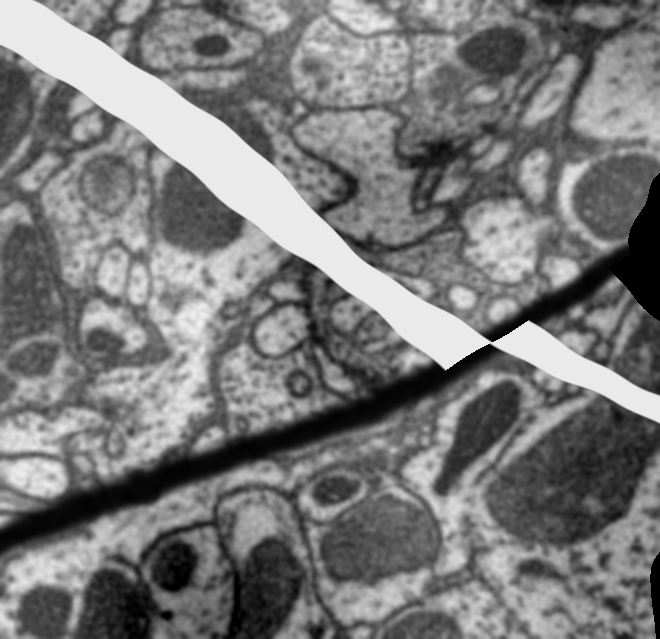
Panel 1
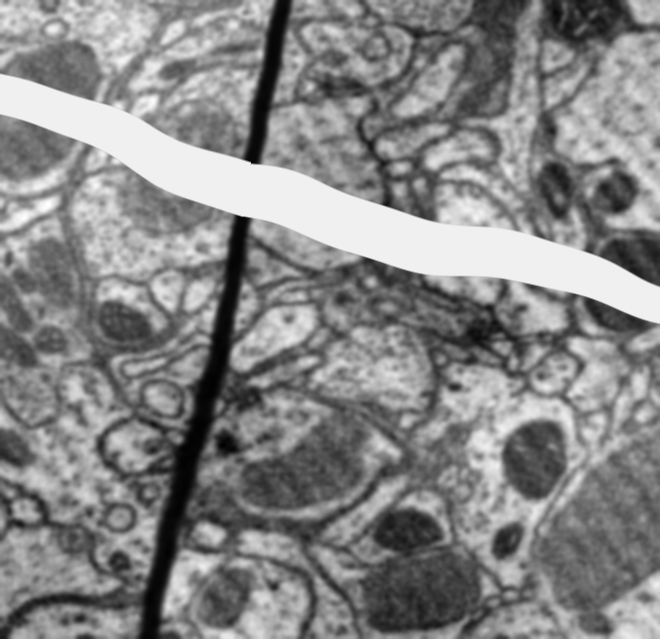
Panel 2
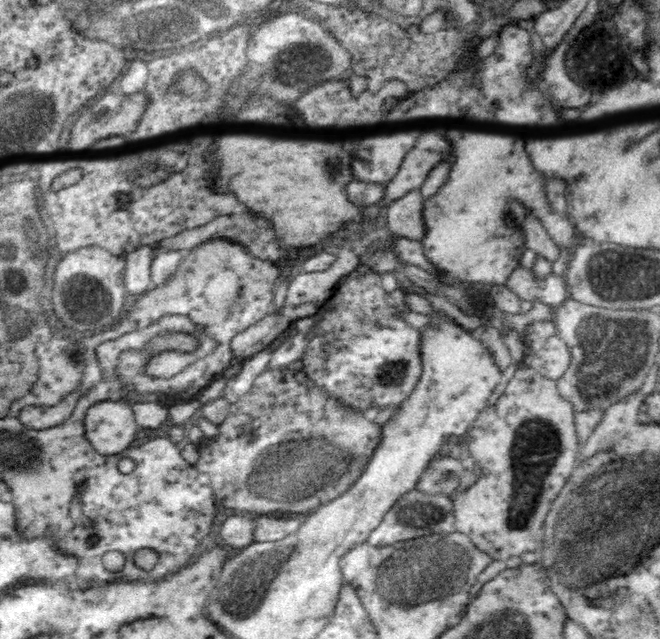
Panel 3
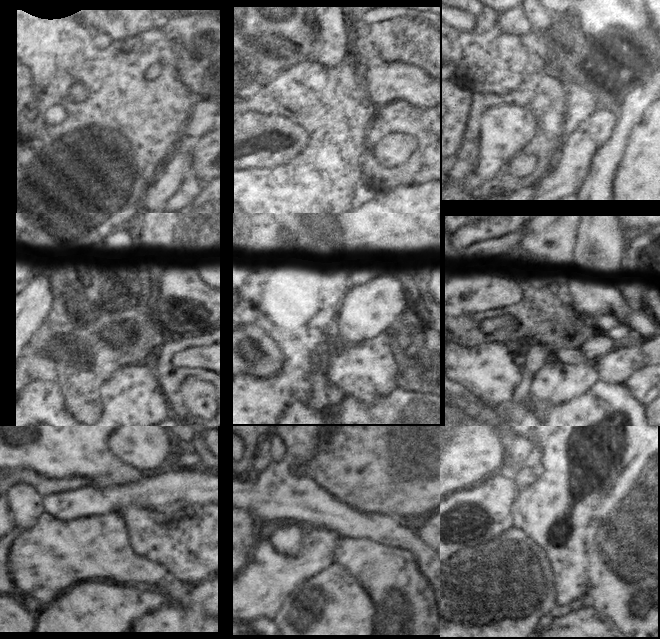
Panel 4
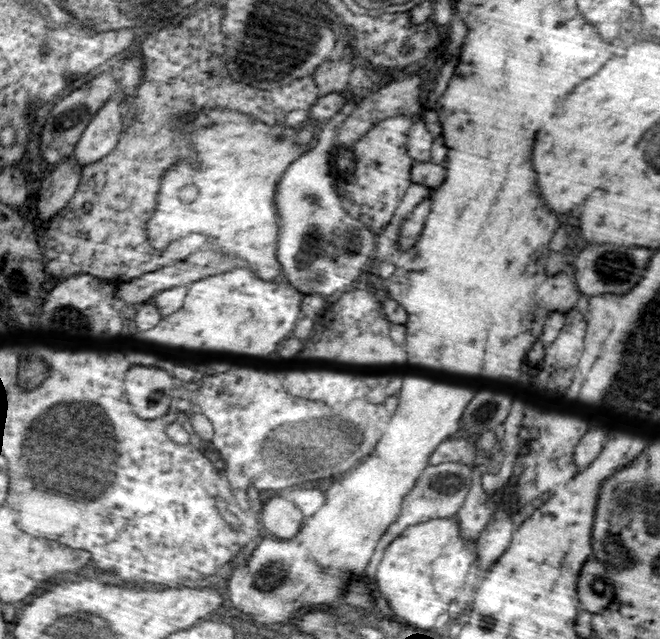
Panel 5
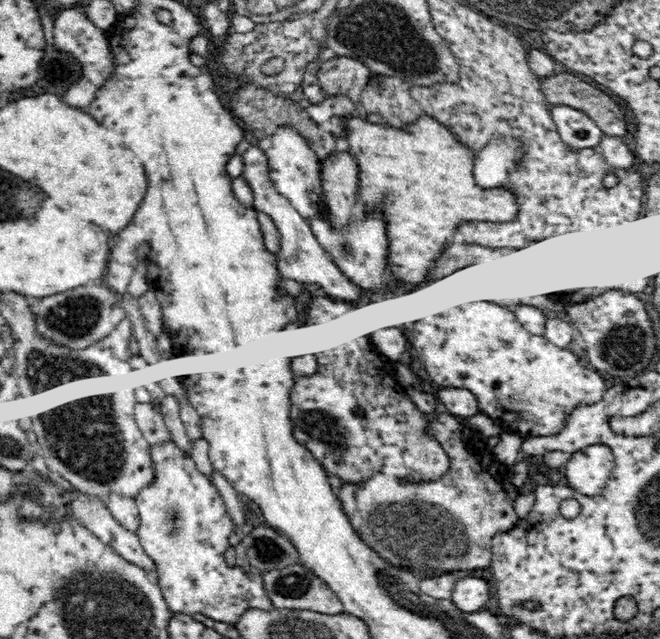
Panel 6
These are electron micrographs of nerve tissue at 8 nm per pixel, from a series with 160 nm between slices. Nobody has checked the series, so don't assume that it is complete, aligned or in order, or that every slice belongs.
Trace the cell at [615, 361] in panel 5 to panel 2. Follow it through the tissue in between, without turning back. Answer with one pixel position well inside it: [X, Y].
[604, 365]

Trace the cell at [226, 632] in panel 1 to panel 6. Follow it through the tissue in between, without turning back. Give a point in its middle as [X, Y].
[216, 290]

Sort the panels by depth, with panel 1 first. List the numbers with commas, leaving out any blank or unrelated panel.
1, 4, 2, 3, 6, 5

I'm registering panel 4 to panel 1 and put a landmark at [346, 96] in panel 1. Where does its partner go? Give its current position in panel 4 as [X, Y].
[430, 170]

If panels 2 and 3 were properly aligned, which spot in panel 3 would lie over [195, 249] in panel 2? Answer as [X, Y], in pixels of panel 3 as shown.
[179, 206]

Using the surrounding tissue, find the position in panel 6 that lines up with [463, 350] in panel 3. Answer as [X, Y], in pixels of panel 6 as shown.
[221, 398]

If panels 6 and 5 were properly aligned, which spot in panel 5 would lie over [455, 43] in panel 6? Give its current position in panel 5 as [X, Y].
[227, 47]

